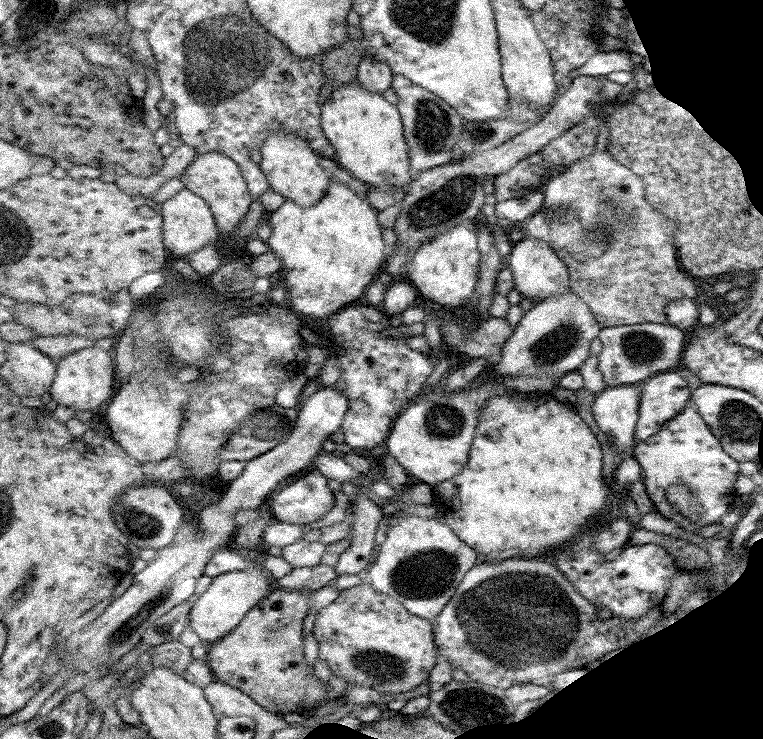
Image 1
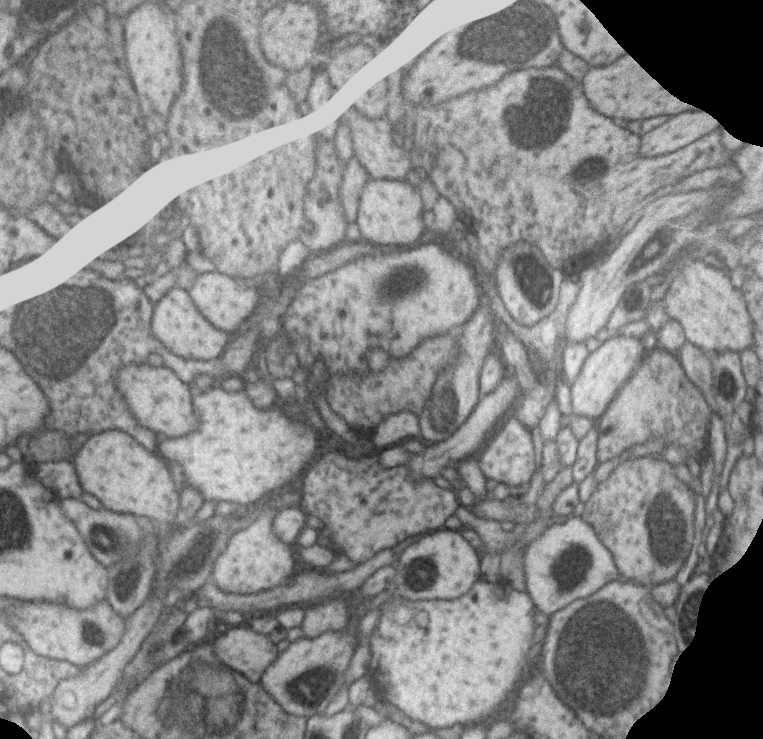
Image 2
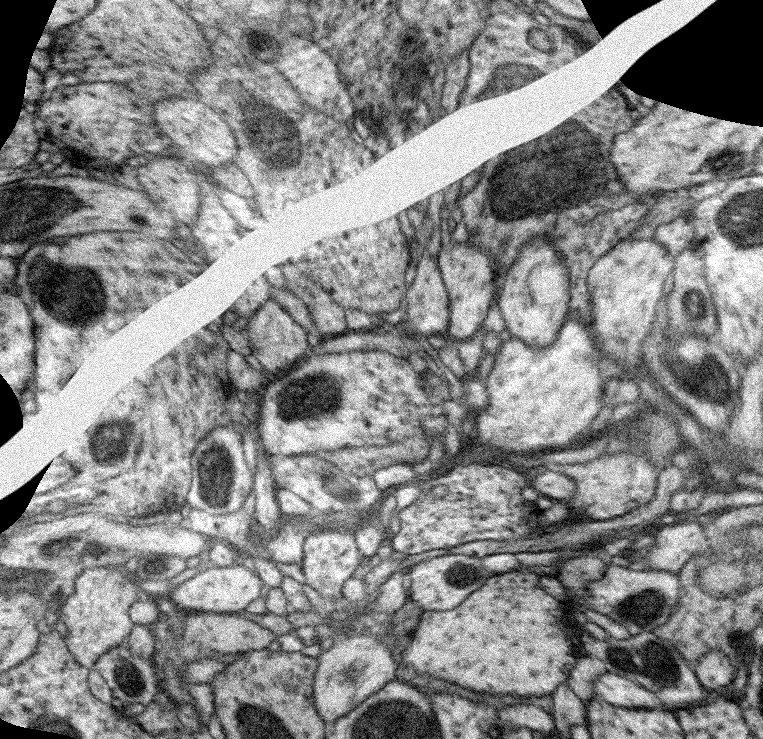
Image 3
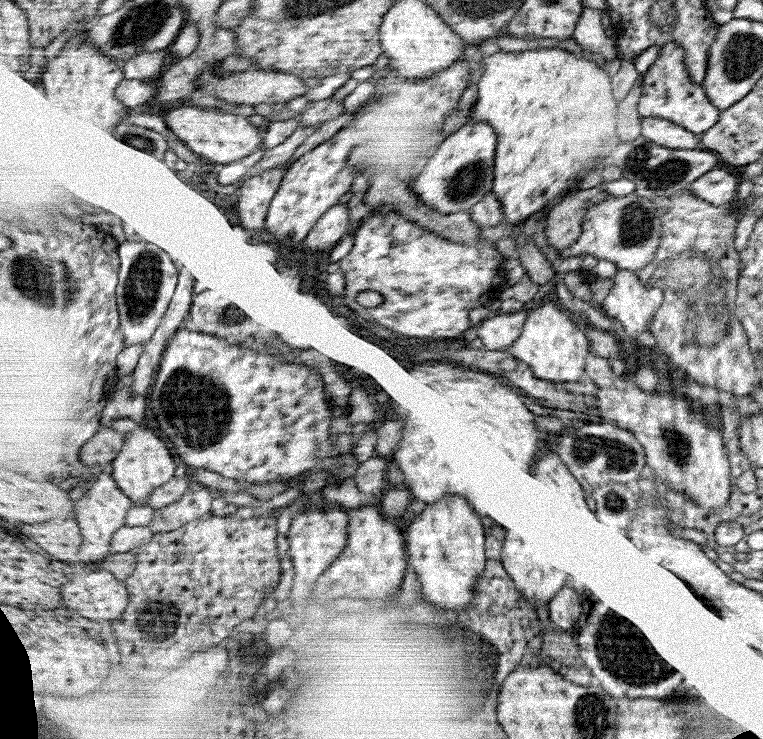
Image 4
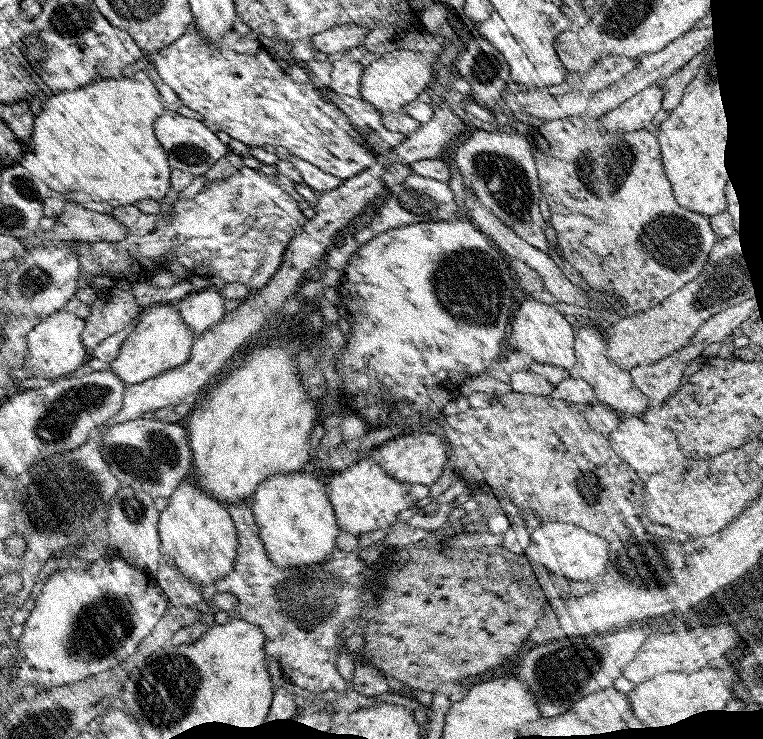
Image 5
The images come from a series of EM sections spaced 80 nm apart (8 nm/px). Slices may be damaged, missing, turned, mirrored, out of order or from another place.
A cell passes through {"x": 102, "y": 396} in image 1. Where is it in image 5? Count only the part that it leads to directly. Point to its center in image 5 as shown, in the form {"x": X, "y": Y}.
{"x": 541, "y": 332}

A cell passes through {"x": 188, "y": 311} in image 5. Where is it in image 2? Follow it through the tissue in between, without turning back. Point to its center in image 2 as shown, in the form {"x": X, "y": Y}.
{"x": 287, "y": 523}

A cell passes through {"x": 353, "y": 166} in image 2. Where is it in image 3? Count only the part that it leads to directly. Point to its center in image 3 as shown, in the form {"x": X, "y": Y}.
{"x": 293, "y": 305}

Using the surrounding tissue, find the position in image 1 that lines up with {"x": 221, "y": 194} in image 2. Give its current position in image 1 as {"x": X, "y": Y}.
{"x": 85, "y": 209}

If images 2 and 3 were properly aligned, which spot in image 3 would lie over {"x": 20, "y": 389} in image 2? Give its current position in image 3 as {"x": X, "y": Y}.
{"x": 628, "y": 175}

